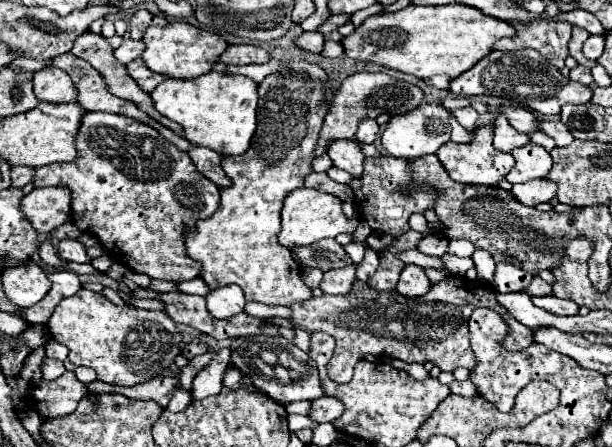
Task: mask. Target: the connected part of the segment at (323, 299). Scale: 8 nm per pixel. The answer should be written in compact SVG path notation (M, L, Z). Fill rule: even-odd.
M448 276L442 284L432 284L426 296L410 300L408 296L398 296L398 292L378 292L366 284L354 284L348 296L320 296L300 304L294 304L292 322L306 332L326 332L334 336L336 348L334 356L328 362L328 376L334 382L348 382L352 370L358 360L366 354L372 356L390 356L404 362L426 364L432 362L444 372L454 372L458 366L474 368L476 356L470 348L468 340L468 318L474 310L474 302L478 306L486 306L504 316L510 326L510 336L506 338L506 348L524 350L534 342L534 332L518 320L510 318L510 312L502 308L494 300L494 288L476 280L468 280L462 276Z

